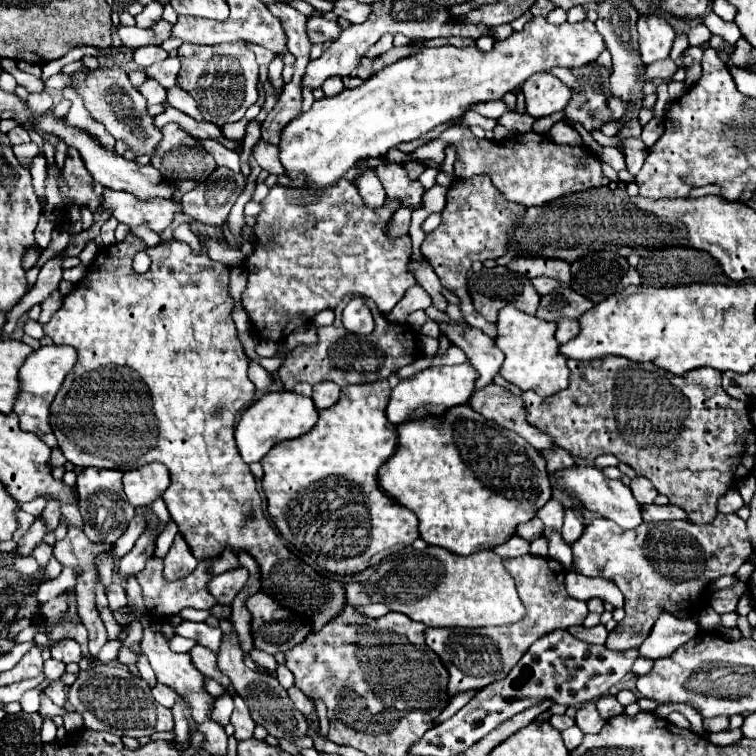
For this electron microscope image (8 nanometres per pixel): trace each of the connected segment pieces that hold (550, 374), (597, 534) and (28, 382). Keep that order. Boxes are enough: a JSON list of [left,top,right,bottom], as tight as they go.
[[495,306,569,396],[571,514,753,652],[15,344,77,448]]

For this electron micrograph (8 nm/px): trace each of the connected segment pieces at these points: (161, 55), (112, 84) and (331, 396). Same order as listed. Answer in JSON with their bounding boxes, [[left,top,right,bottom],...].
[[133,46,169,68],[69,66,161,156],[313,382,341,410]]

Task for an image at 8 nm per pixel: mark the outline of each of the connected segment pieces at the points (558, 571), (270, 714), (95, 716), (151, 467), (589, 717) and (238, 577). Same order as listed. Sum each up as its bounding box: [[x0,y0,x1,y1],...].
[[425,554,587,698],[217,634,307,740],[67,664,173,738],[123,462,169,506],[575,702,605,734],[209,568,247,606]]

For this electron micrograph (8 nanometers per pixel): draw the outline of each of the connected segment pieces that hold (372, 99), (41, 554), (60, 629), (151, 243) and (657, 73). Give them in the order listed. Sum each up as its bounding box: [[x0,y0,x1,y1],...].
[[279,16,605,204],[32,542,53,568],[51,596,91,658],[131,224,161,248],[641,58,677,80]]

